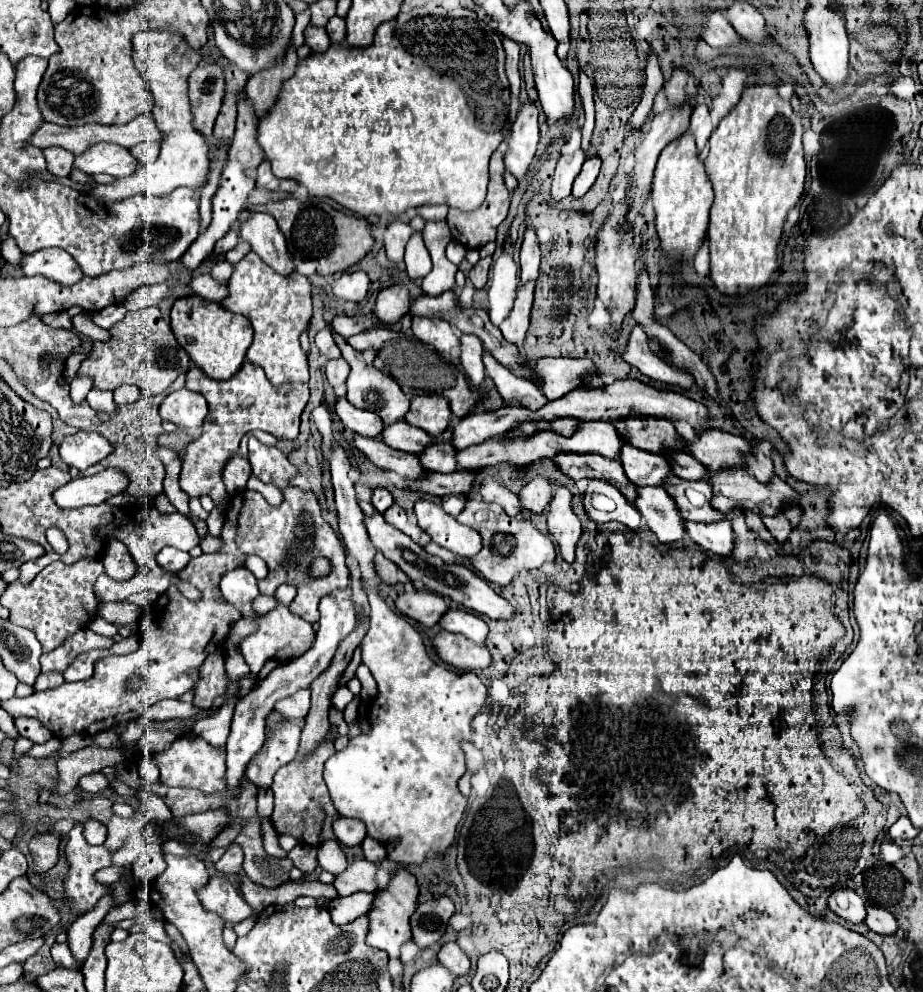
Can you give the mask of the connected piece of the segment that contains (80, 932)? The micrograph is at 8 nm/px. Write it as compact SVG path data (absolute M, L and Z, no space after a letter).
M107 894L105 898L101 898L97 902L97 906L93 906L93 910L85 912L81 918L77 918L69 932L67 932L67 946L73 954L73 958L77 960L77 964L83 964L87 954L89 954L89 948L91 948L91 934L93 930L97 928L97 924L105 918L105 914L111 910L111 902L113 902L113 896Z

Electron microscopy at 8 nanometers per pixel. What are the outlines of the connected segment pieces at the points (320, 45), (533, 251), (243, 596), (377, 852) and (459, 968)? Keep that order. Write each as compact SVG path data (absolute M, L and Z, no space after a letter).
M317 26L305 28L305 42L311 46L313 52L325 52L331 46L331 40L329 40L325 28L317 28Z
M529 226L521 244L521 282L537 280L539 276L539 240L535 230Z
M247 568L233 570L223 576L221 593L225 600L237 608L243 617L255 617L253 600L260 594L257 579Z
M367 836L361 846L363 846L363 852L365 852L365 858L371 860L371 862L381 862L387 856L383 842L379 842L379 840L371 838L371 836Z
M445 942L439 952L437 952L437 960L453 974L453 976L463 976L469 972L471 962L467 958L467 954L455 944L455 942Z

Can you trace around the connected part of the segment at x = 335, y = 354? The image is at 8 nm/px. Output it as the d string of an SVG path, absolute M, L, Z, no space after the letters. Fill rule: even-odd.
M323 328L323 330L315 336L315 344L317 344L317 348L321 350L321 354L325 354L327 358L341 358L341 350L339 350L339 346L335 344L329 328Z

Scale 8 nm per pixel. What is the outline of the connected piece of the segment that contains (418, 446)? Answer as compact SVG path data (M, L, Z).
M395 422L395 424L387 426L385 434L383 434L383 442L385 444L389 444L389 446L393 446L397 450L409 452L409 454L421 454L427 446L437 444L441 440L443 442L451 442L453 440L453 426L449 426L439 436L431 436L431 434L427 434L421 428L409 426L407 422Z

